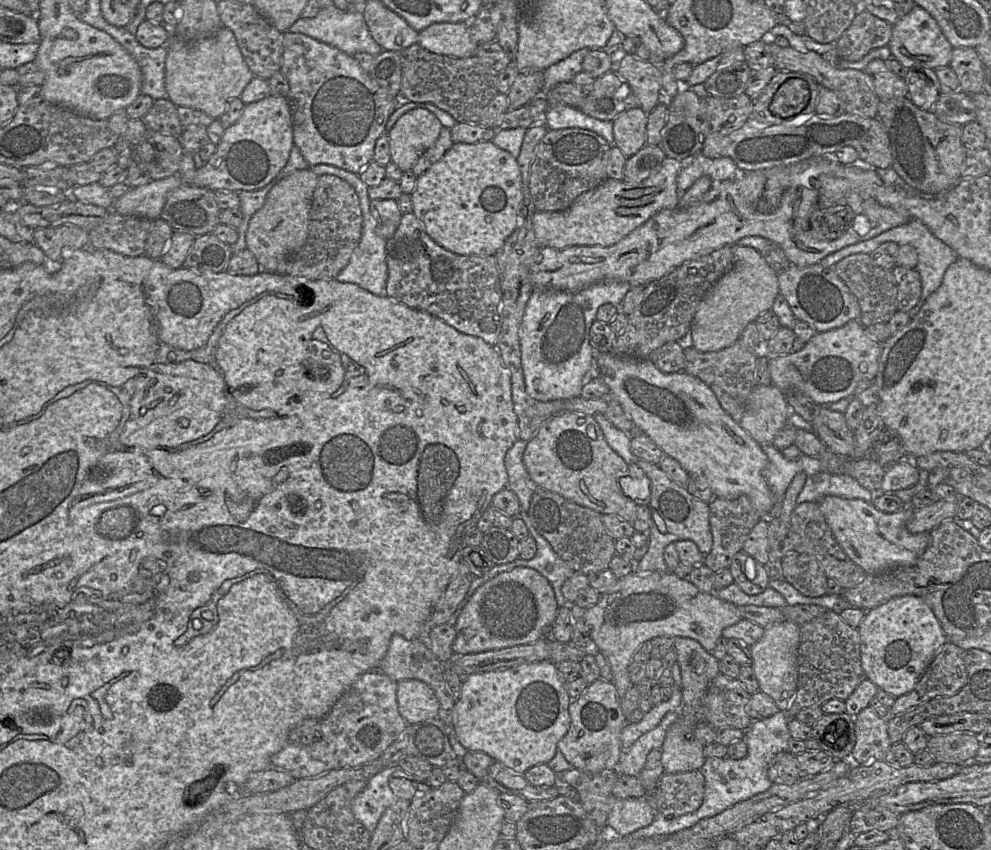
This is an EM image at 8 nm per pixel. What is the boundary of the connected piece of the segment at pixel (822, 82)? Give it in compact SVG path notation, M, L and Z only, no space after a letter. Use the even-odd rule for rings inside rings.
M771 43L772 54L775 58L774 67L777 70L803 72L810 75L817 84L835 92L843 102L845 112L848 114L876 118L878 115L879 98L874 92L869 76L864 70L835 67L830 64L822 55L814 52L800 52L792 47L780 47Z

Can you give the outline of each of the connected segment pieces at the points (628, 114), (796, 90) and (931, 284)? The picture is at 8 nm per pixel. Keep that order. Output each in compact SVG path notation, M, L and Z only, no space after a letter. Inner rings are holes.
M633 108L618 115L613 122L614 145L626 157L637 153L646 142L648 114L642 109Z
M789 78L777 89L770 110L782 119L787 119L801 113L809 99L807 82L800 78Z
M912 219L908 223L889 229L874 238L844 247L827 255L819 263L823 267L834 267L836 263L849 255L859 253L870 254L884 242L895 242L899 246L909 244L913 246L918 253L918 264L916 269L921 277L922 294L918 303L908 311L910 317L913 318L919 313L927 298L939 288L948 267L959 258L955 250L945 244L942 240L938 239L927 226L919 220Z

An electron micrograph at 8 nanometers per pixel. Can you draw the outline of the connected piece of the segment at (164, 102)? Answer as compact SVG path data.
M170 99L154 100L153 106L143 117L148 129L179 138L184 131L177 106Z

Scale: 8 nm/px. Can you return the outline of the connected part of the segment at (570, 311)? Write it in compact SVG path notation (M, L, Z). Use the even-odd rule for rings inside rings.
M603 280L578 292L533 289L518 328L525 386L532 398L547 402L578 397L587 379L600 377L590 344L590 327L602 304L619 306L630 288L628 282Z

